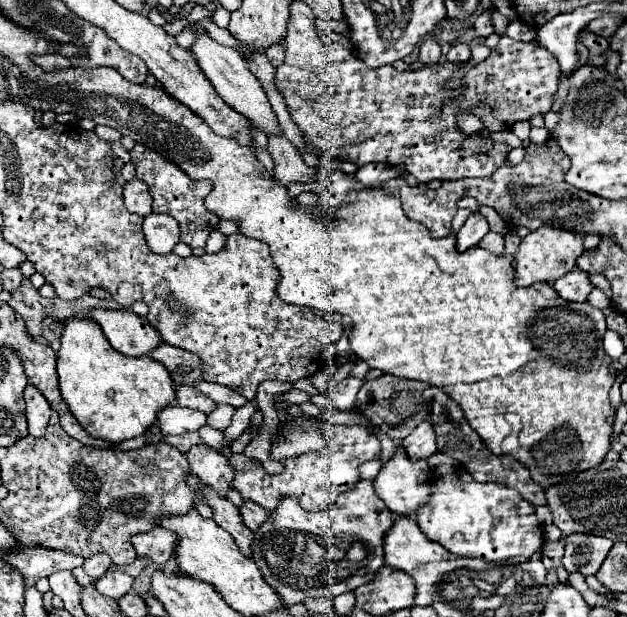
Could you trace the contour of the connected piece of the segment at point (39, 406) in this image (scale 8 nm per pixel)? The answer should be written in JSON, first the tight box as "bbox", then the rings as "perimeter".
{"bbox":[25,386,51,438],"perimeter":[[[27,386],[25,388],[25,404],[27,404],[25,416],[29,422],[29,434],[39,438],[45,434],[45,428],[47,428],[49,418],[51,418],[49,402],[45,400],[45,396],[37,388]]]}

